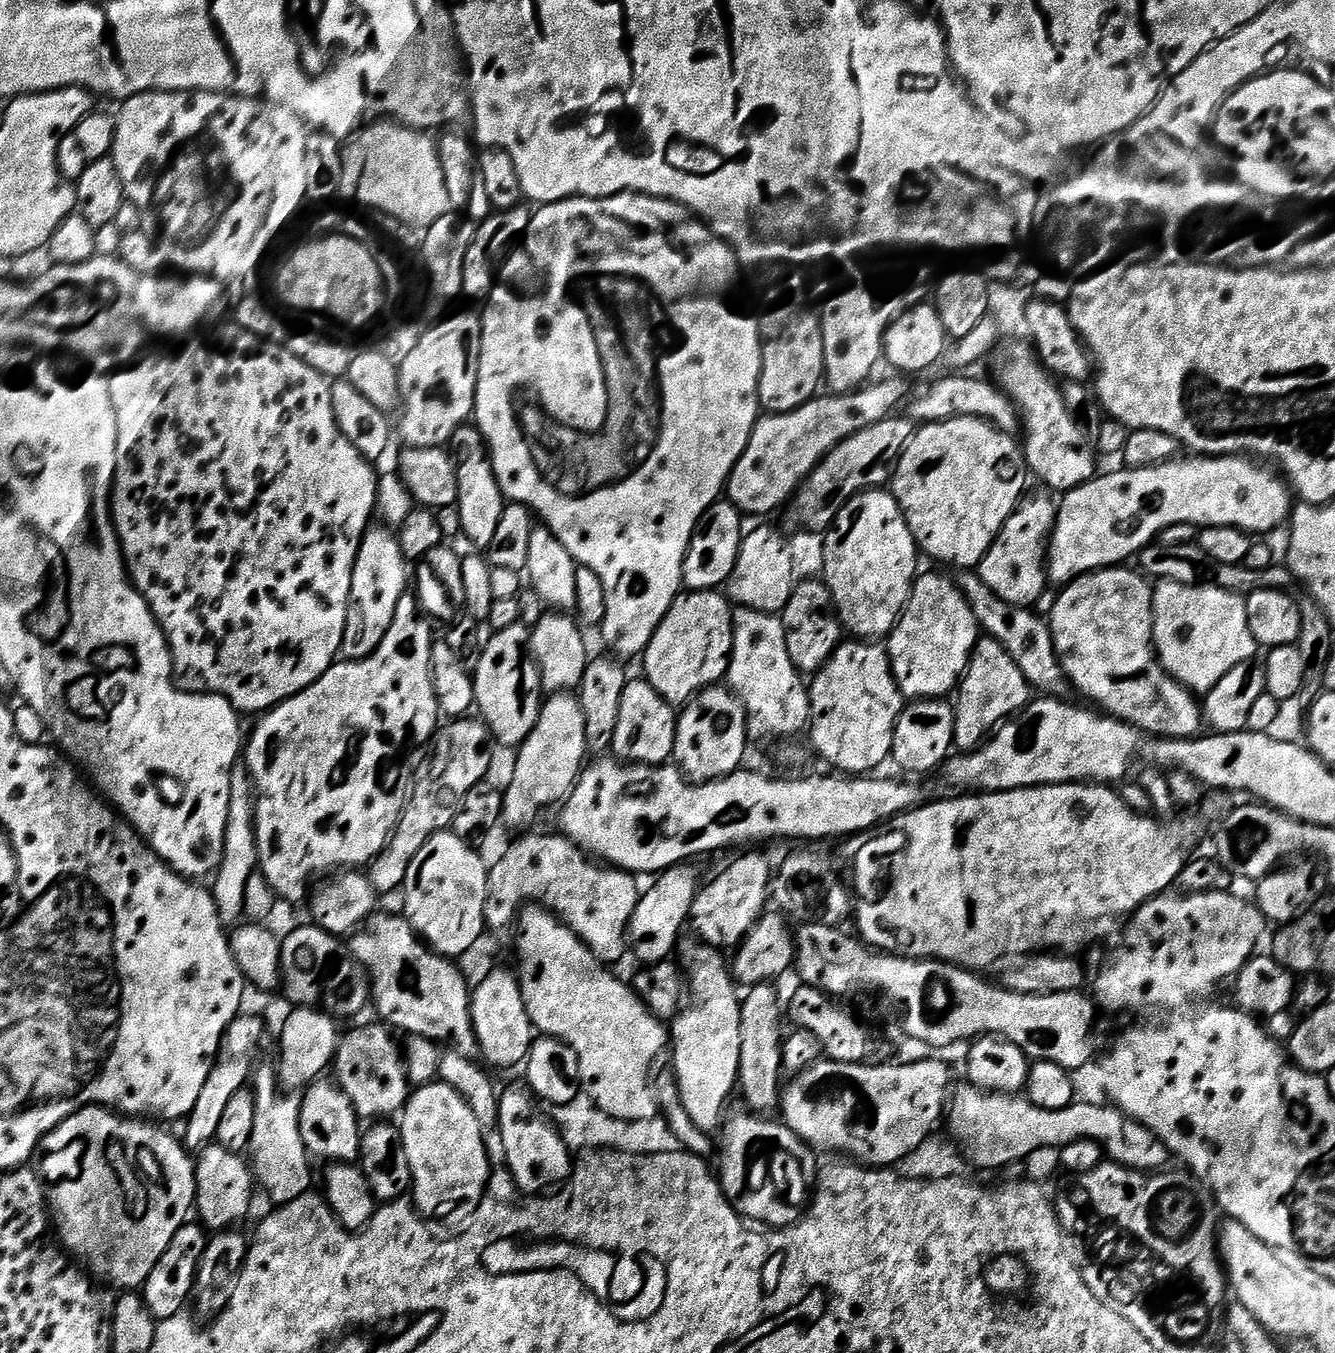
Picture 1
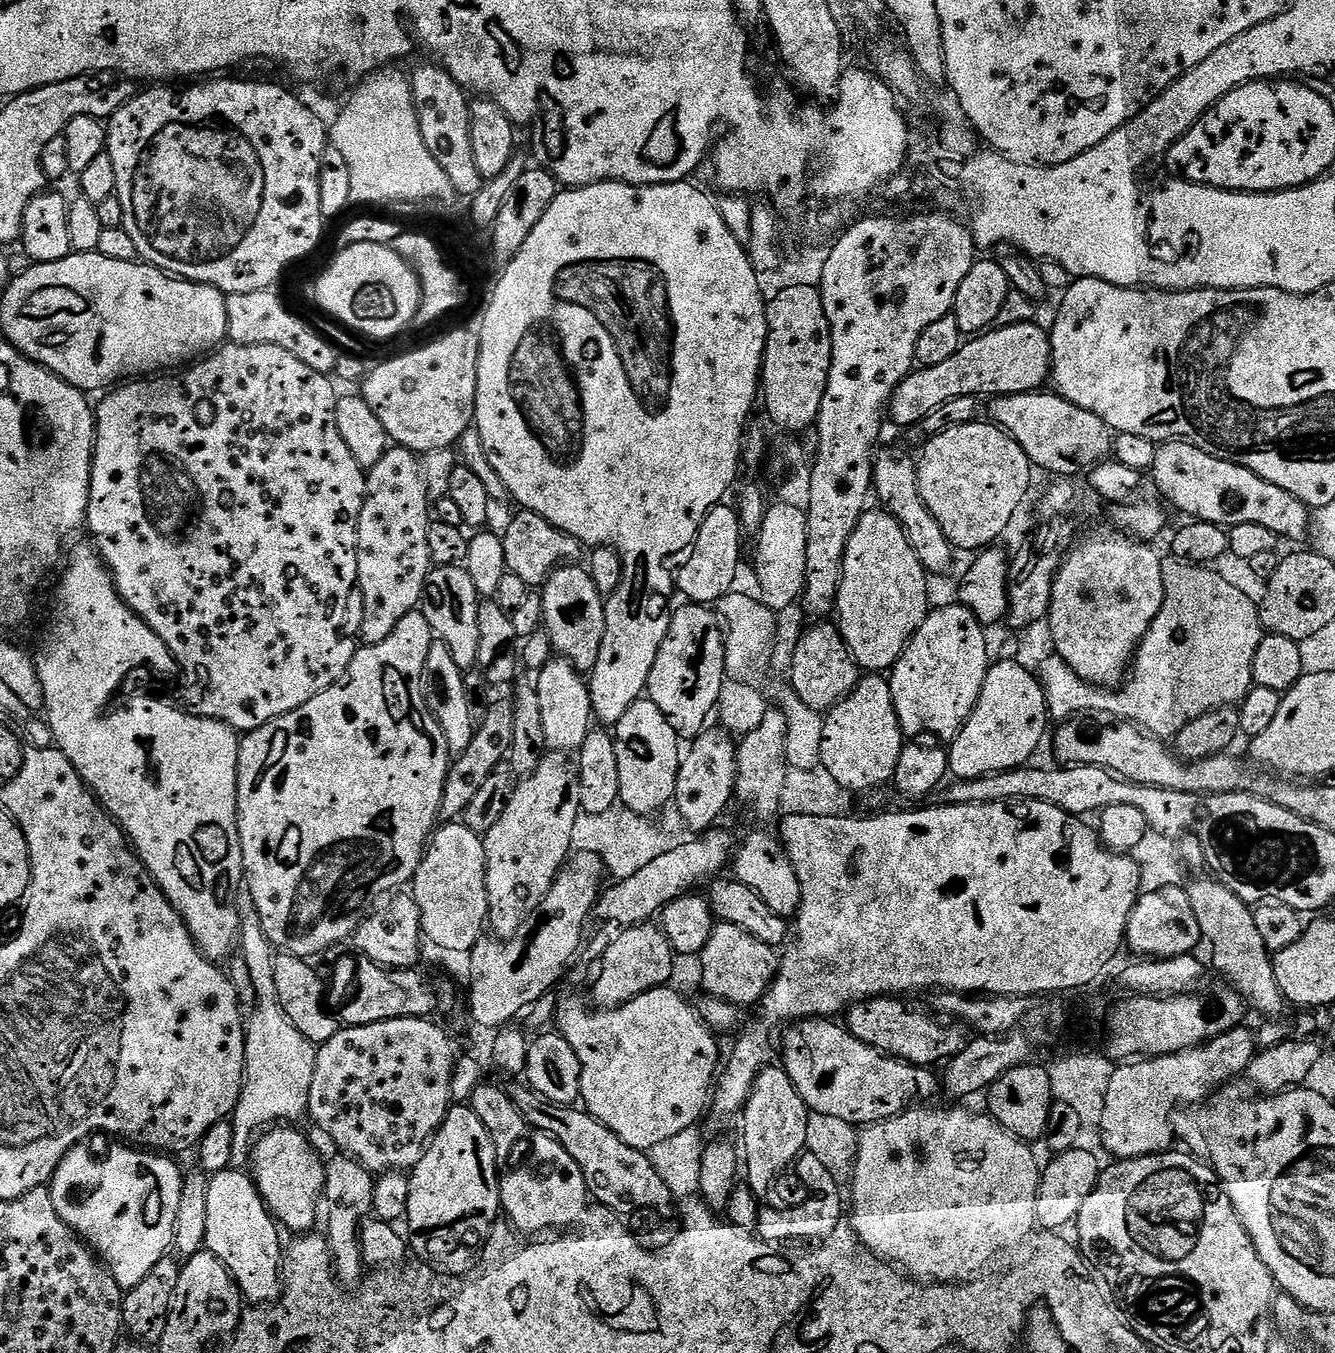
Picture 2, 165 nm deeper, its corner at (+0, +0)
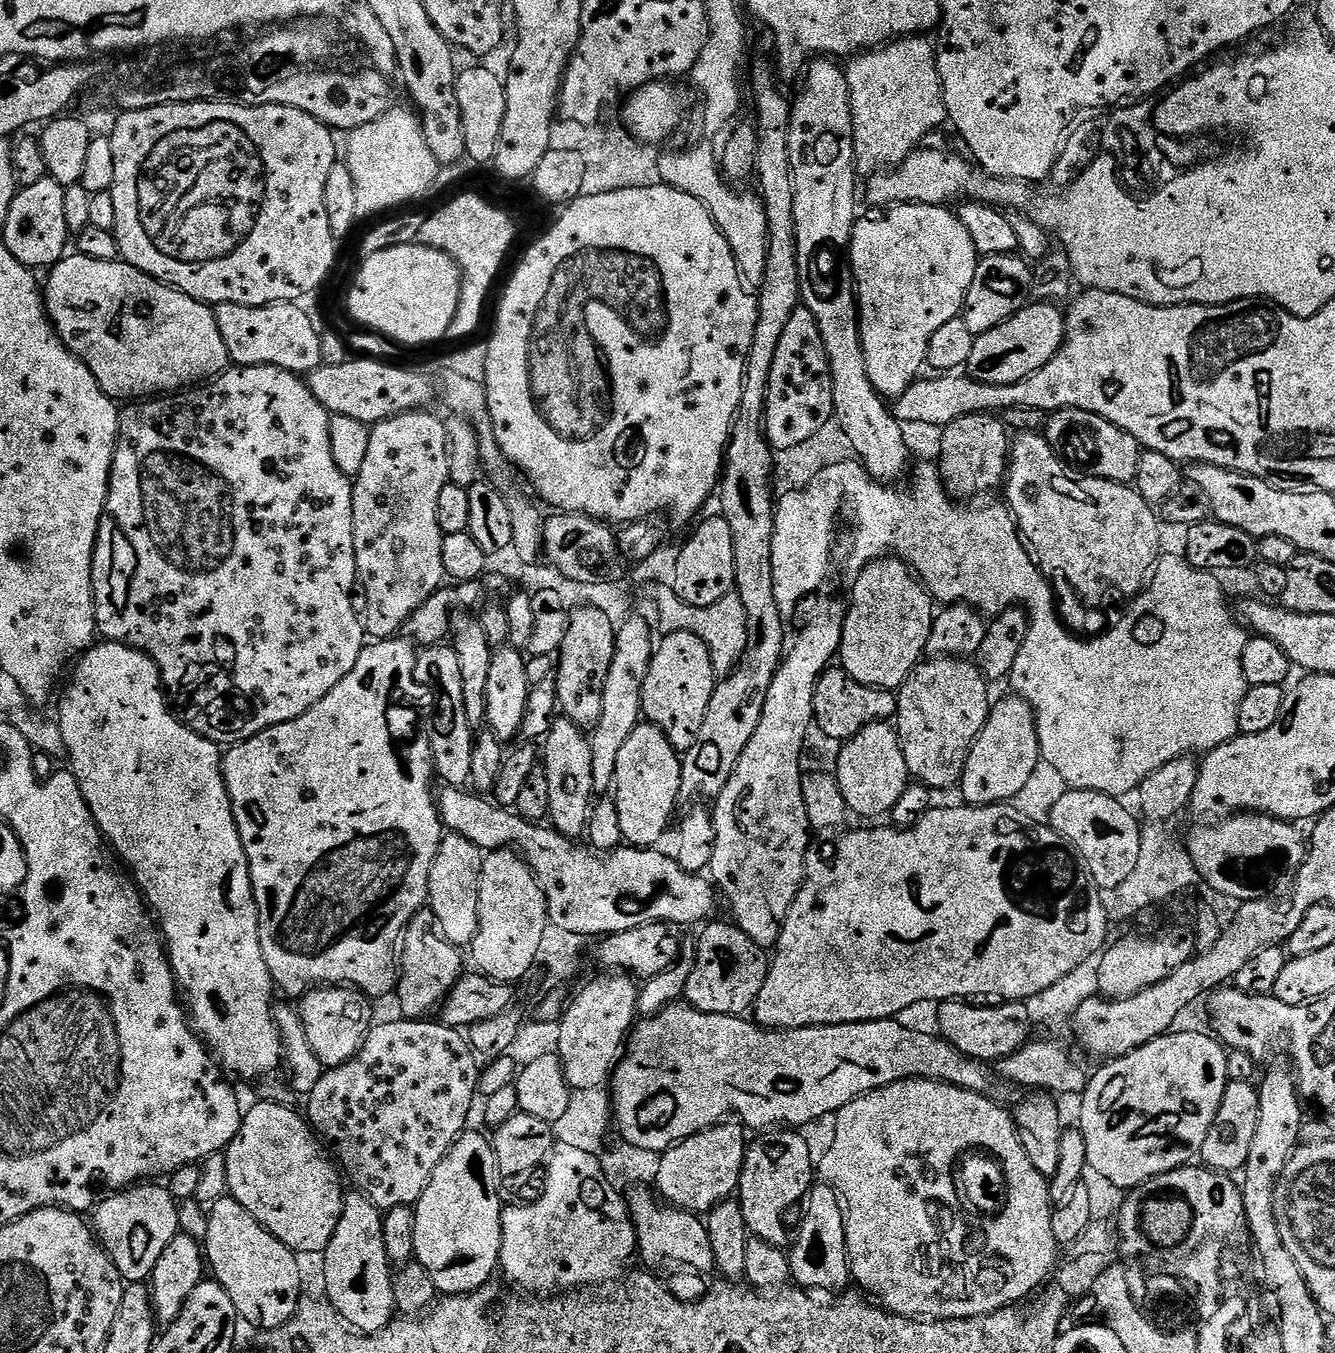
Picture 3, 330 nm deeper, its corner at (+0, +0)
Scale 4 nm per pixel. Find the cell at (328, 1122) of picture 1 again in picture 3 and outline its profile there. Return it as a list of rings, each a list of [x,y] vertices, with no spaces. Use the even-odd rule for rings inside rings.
[[[363,1192],[345,1195],[337,1229],[322,1253],[326,1299],[349,1328],[360,1334],[375,1334],[397,1315],[394,1302],[393,1265],[388,1262],[386,1242],[382,1242],[384,1216]]]

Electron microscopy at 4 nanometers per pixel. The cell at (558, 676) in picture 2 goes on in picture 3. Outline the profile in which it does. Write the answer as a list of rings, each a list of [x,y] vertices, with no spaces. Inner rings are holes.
[[[563,718],[553,720],[542,741],[542,767],[546,782],[550,782],[548,814],[551,827],[569,838],[583,837],[588,826],[590,809],[594,804],[592,746],[589,737],[581,728],[574,726],[574,722]]]

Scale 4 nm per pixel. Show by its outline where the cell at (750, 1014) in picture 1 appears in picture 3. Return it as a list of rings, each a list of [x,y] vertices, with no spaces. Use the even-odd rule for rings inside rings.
[[[768,1130],[757,1136],[760,1137],[753,1144],[751,1141],[747,1145],[744,1154],[738,1203],[749,1233],[770,1245],[782,1248],[790,1240],[789,1229],[784,1225],[784,1216],[807,1197],[814,1183],[814,1162],[799,1131]]]

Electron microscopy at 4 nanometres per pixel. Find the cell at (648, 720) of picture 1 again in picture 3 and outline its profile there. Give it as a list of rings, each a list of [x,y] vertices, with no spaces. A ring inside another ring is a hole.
[[[641,722],[636,725],[635,730],[626,738],[622,750],[618,754],[616,763],[616,778],[614,781],[614,799],[618,810],[618,826],[622,826],[624,840],[633,848],[652,848],[664,836],[668,823],[677,815],[676,804],[680,800],[680,761],[675,748],[662,734],[660,728],[652,724]]]

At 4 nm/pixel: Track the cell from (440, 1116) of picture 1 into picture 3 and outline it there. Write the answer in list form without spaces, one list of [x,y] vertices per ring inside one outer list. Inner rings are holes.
[[[465,1131],[433,1171],[428,1185],[414,1205],[414,1257],[434,1278],[437,1293],[444,1296],[468,1296],[479,1288],[485,1287],[492,1275],[497,1275],[502,1250],[502,1222],[500,1213],[500,1183],[496,1166],[496,1152],[492,1149],[491,1139],[480,1132]]]

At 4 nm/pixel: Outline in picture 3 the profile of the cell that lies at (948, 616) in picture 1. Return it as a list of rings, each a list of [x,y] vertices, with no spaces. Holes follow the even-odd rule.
[[[928,658],[898,689],[894,727],[906,758],[908,775],[929,790],[959,785],[964,763],[990,711],[989,681],[968,658]]]

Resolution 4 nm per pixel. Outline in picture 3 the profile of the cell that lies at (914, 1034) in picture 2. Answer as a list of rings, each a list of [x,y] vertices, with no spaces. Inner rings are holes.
[[[963,999],[945,1000],[939,1005],[939,1035],[949,1040],[962,1054],[975,1060],[995,1062],[1014,1054],[1033,1039],[1034,1023],[1024,1002],[996,1002],[993,1008],[979,1008],[979,1003]]]

